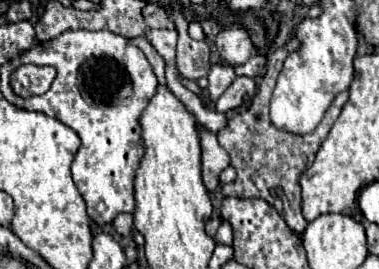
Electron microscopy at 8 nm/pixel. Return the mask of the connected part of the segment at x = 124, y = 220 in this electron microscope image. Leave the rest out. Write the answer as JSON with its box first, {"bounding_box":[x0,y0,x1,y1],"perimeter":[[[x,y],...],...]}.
{"bounding_box":[113,214,133,236],"perimeter":[[[119,214],[113,220],[113,226],[121,236],[127,236],[133,230],[133,214]]]}

